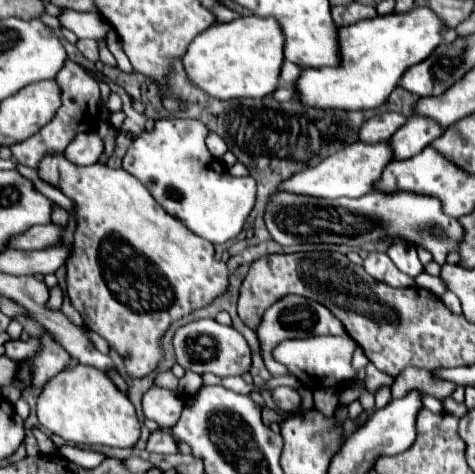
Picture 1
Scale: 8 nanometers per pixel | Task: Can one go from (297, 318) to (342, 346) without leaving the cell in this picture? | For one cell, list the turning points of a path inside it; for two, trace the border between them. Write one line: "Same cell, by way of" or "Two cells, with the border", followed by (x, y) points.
Two cells, with the border (277, 362), (274, 359), (272, 352), (282, 341), (290, 339), (303, 339), (315, 336), (340, 336), (347, 334)

